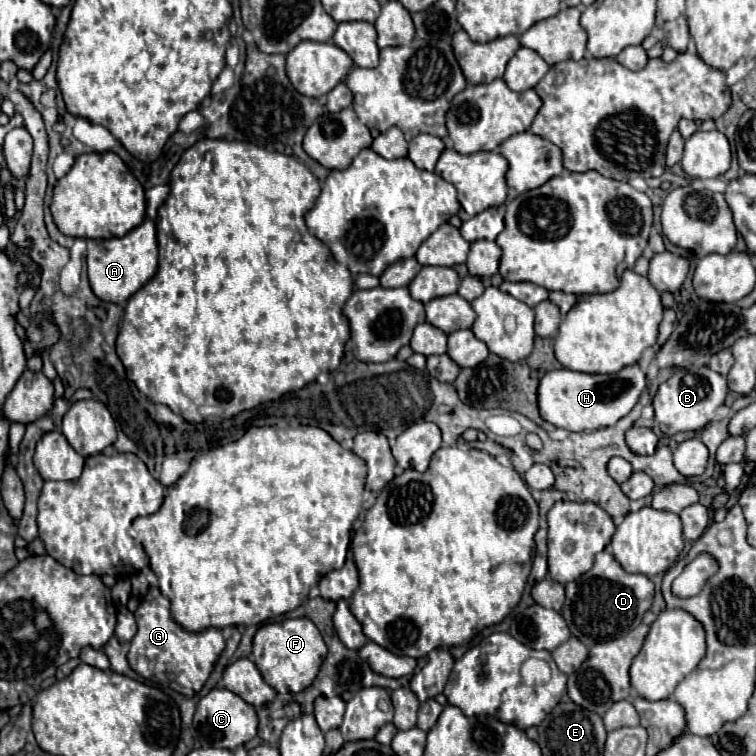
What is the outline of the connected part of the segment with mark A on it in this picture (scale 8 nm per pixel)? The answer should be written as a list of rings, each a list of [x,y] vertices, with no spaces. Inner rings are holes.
[[[146,218],[140,226],[136,226],[122,238],[88,239],[86,264],[94,294],[106,302],[126,304],[126,300],[156,274],[158,242],[156,242],[154,220]]]

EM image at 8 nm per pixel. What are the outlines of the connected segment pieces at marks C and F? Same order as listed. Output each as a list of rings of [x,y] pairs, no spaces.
[[[212,688],[206,696],[200,698],[194,714],[194,728],[198,730],[198,740],[202,746],[234,750],[240,744],[250,742],[258,732],[258,718],[254,706],[238,698],[226,688]]]
[[[288,618],[282,622],[270,622],[258,628],[254,636],[254,664],[258,666],[262,678],[278,692],[302,692],[316,678],[320,664],[326,658],[326,644],[322,634],[308,618]]]

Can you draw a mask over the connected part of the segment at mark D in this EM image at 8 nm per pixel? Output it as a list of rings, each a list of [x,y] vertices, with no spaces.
[[[608,550],[596,554],[594,566],[580,578],[566,584],[566,602],[560,610],[572,636],[588,648],[620,638],[642,624],[644,612],[652,606],[654,584],[644,574],[628,574]]]

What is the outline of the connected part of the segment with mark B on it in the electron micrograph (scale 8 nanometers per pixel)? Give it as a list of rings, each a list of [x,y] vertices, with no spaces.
[[[690,366],[674,372],[664,384],[660,384],[658,394],[654,396],[654,412],[660,430],[666,436],[674,436],[678,432],[694,432],[702,430],[714,416],[716,408],[724,404],[728,394],[726,378],[708,366]]]

